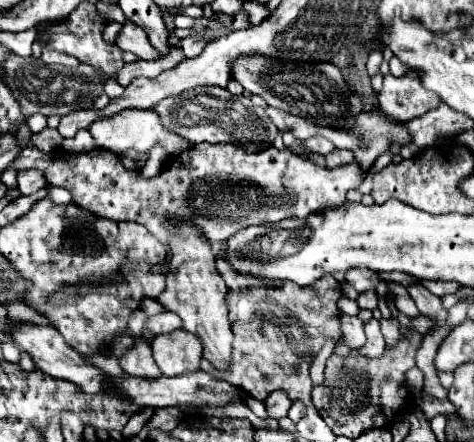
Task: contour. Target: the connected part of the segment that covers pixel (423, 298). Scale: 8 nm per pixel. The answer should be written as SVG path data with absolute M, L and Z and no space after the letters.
M414 282L412 286L408 286L408 294L412 296L412 300L416 302L418 310L422 314L428 314L436 320L436 326L442 326L446 322L446 310L440 304L440 298L434 296L432 292L428 292L422 282Z

